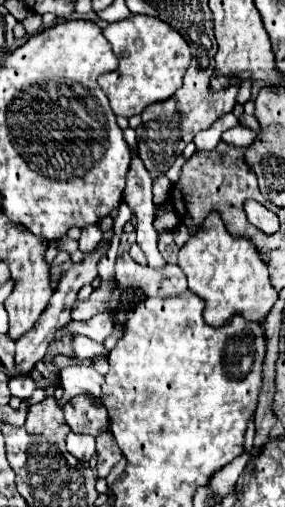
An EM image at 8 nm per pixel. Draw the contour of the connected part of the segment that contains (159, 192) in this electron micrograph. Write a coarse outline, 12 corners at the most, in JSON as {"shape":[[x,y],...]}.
{"shape":[[165,175],[153,181],[153,203],[159,207],[171,191]]}

